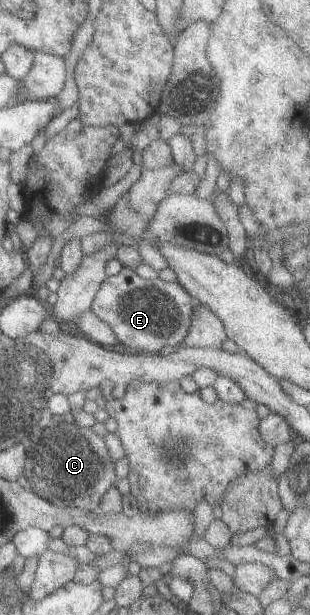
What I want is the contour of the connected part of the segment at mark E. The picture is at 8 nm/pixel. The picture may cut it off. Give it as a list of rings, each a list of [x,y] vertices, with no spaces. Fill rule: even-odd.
[[[122,268],[116,275],[106,277],[100,283],[89,311],[110,327],[120,349],[133,352],[159,352],[165,346],[175,349],[178,343],[184,339],[184,335],[188,331],[193,303],[194,301],[188,296],[188,293],[177,282],[166,283],[158,277],[142,279],[130,268]]]

